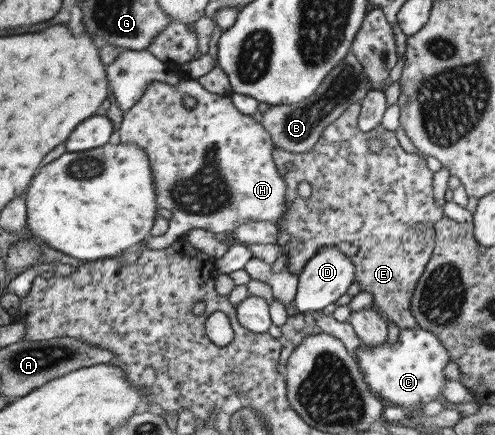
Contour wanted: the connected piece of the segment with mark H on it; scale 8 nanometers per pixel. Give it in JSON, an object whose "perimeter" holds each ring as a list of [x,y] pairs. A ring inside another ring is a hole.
{"perimeter":[[[182,80],[177,85],[170,85],[164,82],[150,82],[144,96],[133,104],[131,108],[124,113],[122,124],[118,128],[120,134],[120,142],[134,143],[146,151],[148,159],[150,159],[150,167],[154,173],[154,189],[156,189],[156,203],[161,208],[167,208],[172,211],[172,218],[169,221],[169,228],[163,235],[157,237],[150,236],[146,240],[146,248],[150,250],[162,250],[166,246],[170,246],[179,237],[186,235],[188,231],[194,228],[203,228],[213,232],[216,236],[223,237],[229,233],[231,236],[232,230],[236,230],[242,224],[248,222],[270,222],[276,225],[278,218],[282,218],[286,214],[286,180],[282,177],[282,173],[276,169],[276,163],[272,159],[272,150],[275,144],[272,142],[270,133],[262,126],[262,123],[257,122],[252,115],[243,114],[238,111],[232,103],[231,94],[218,95],[208,90],[205,90],[198,80]],[[189,95],[196,100],[196,105],[193,108],[186,109],[184,105],[184,97]]]}

